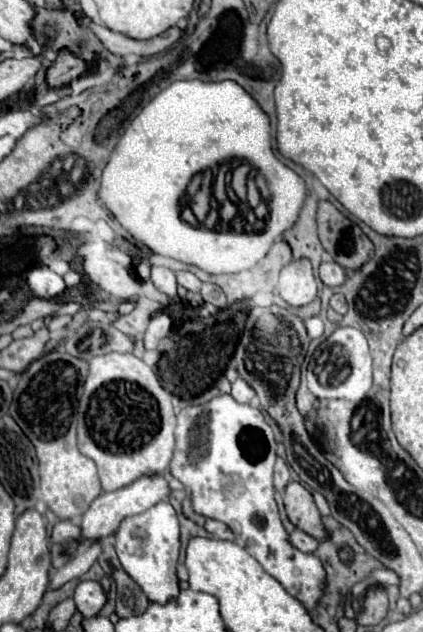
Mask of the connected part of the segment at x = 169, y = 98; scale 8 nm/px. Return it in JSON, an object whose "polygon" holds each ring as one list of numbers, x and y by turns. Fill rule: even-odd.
{"polygon":[[179,80,169,88,159,92,131,122,121,140,117,142,101,178,99,198,111,210,115,220,143,246,147,246,153,254,169,256,187,264,193,264,209,274,233,274,253,268,269,248,283,236,285,230,293,228,299,210,305,200,305,182,299,174,287,168,275,154,271,146,271,126,269,116,259,108,259,104,247,94,243,86,235,80,221,82,203,82,203,80],[239,158,247,160,259,174,267,180,271,198,269,198,269,218,263,232,257,234,239,234,239,232,213,232,207,228,195,228,181,218,181,196,185,194,193,174,208,168]]}

